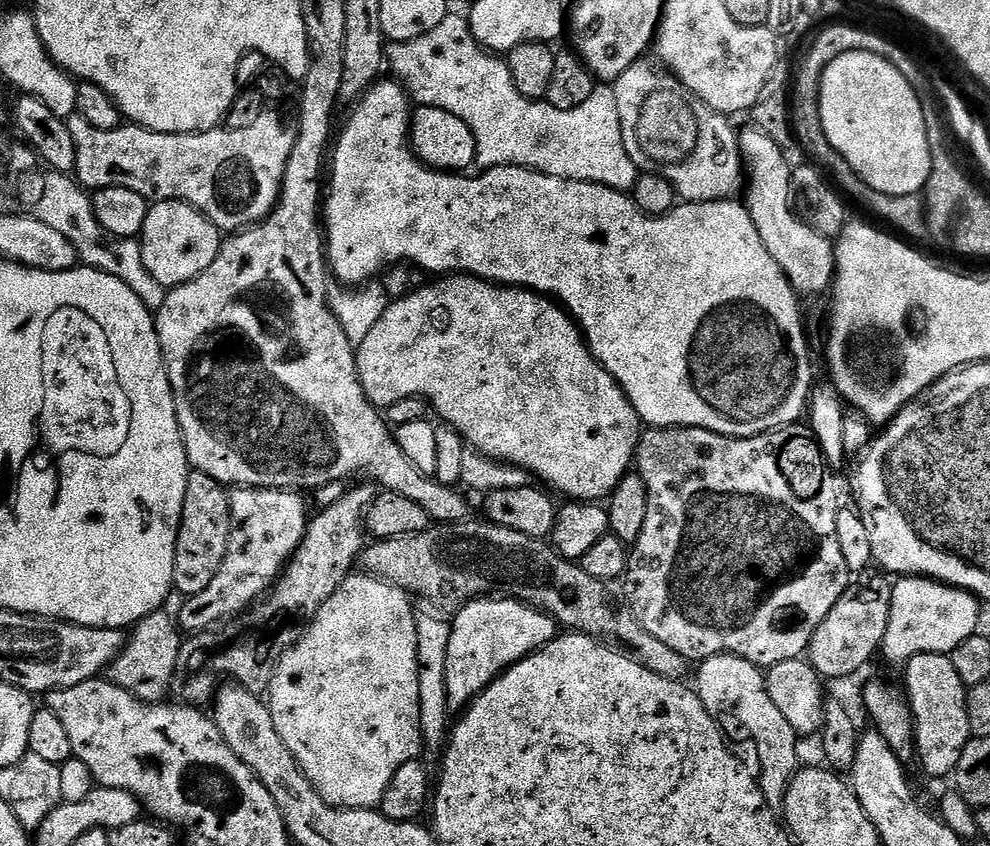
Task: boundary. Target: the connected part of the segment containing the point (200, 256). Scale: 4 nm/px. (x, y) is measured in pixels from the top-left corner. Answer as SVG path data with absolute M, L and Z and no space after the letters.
M181 200L155 201L139 228L142 262L149 274L166 290L198 278L198 274L214 262L222 243L220 229L215 228L197 208Z

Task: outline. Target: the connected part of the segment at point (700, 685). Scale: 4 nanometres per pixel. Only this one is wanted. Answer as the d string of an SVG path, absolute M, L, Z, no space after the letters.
M723 652L717 656L701 660L697 668L700 669L696 672L694 691L702 702L705 713L711 716L715 723L721 725L727 735L729 732L730 735L737 736L742 743L752 747L752 752L756 755L756 764L760 767L760 776L758 772L760 795L767 798L769 809L779 809L783 805L788 784L798 771L798 763L796 764L798 734L794 730L794 726L790 726L790 722L786 722L782 710L778 710L778 706L774 706L764 681L765 673L756 665L746 662L746 658L738 658L732 652Z

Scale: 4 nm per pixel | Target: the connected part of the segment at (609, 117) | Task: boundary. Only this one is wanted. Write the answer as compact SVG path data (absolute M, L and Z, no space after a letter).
M449 14L446 18L442 18L442 22L438 22L438 26L434 26L434 30L422 34L422 38L414 38L410 42L398 42L397 44L389 43L386 48L386 64L390 72L392 68L393 73L391 72L391 75L399 83L403 84L405 92L408 93L409 97L417 105L425 108L446 110L446 114L454 114L454 118L462 118L462 122L466 122L466 126L470 126L470 130L474 134L474 142L476 143L475 167L477 169L530 168L533 172L541 172L547 176L557 176L563 180L581 180L591 184L605 184L608 188L614 189L615 192L628 194L635 189L638 169L634 162L630 160L630 156L626 154L626 148L623 145L622 125L618 116L618 103L615 101L615 90L612 86L598 86L590 94L590 98L586 98L586 102L582 102L582 106L578 106L574 110L558 110L557 108L551 108L547 102L528 100L522 94L518 94L518 86L514 86L514 82L510 78L510 70L507 63L499 55L481 48L480 43L476 41L474 34L470 30L467 19L463 15L456 16L456 14Z

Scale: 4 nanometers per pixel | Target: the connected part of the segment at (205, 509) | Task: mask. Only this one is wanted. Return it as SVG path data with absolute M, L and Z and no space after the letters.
M189 471L186 482L186 498L182 502L182 518L180 519L180 529L176 539L176 549L174 550L174 574L172 575L172 586L177 593L181 592L181 597L187 598L202 594L210 582L214 582L214 574L222 566L222 558L226 558L226 542L230 542L230 502L229 493L225 485L220 484L210 474Z

